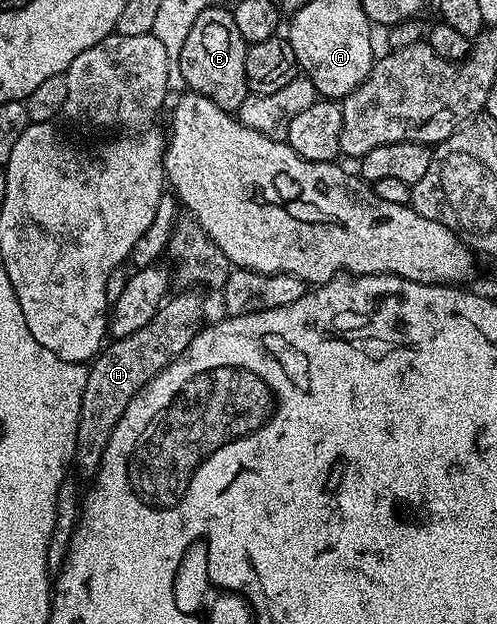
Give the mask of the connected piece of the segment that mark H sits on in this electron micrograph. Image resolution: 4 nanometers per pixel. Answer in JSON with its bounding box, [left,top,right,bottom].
[73,293,202,476]

